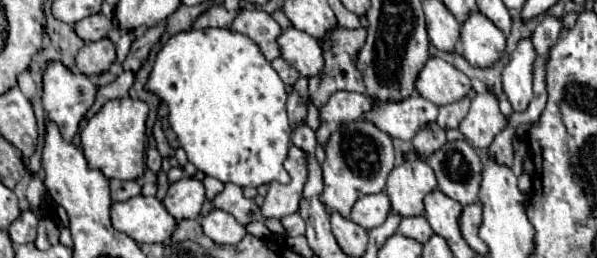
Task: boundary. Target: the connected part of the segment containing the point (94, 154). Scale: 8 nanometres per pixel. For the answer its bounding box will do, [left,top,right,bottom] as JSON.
[81,97,149,181]

